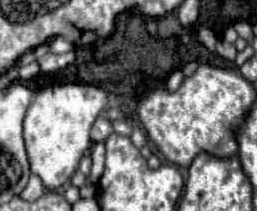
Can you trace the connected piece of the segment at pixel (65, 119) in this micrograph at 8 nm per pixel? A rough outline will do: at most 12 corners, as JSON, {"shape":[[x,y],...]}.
{"shape":[[51,83],[25,115],[31,171],[67,183],[107,91]]}

